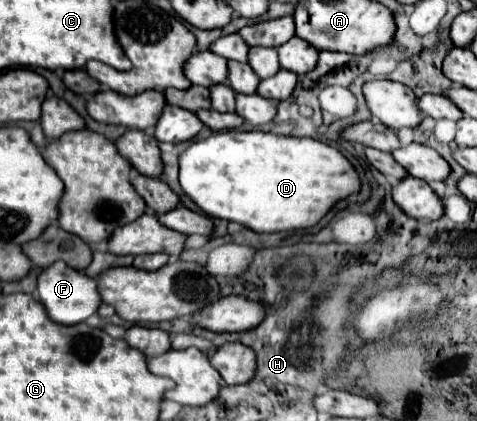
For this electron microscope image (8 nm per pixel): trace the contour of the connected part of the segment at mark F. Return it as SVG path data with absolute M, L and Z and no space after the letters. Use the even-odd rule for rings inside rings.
M57 261L55 265L51 265L47 271L43 271L39 275L37 295L39 295L39 301L45 305L49 317L55 323L61 323L61 325L83 323L91 315L95 315L97 309L101 307L99 291L95 289L95 279L91 279L85 273L79 273L79 271L71 269L69 265L63 265L63 261Z

